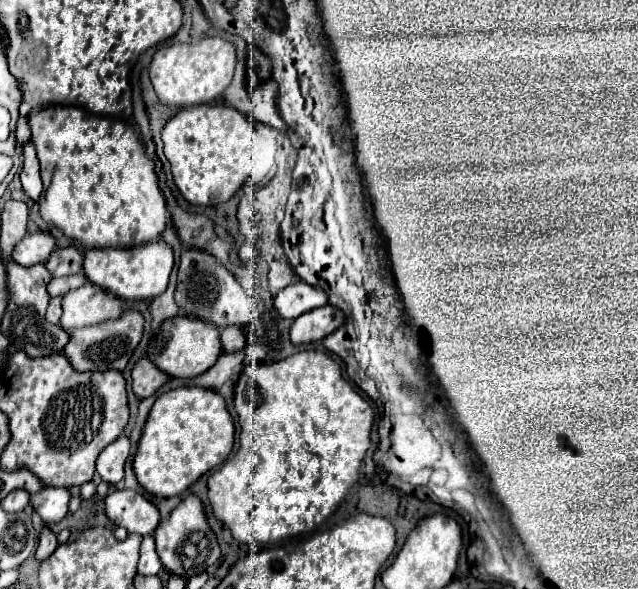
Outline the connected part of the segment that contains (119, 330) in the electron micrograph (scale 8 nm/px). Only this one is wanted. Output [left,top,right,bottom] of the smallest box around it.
[63,309,143,371]

